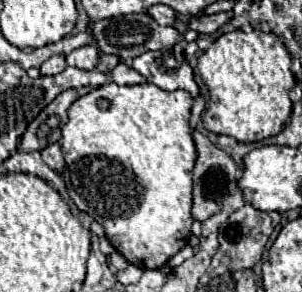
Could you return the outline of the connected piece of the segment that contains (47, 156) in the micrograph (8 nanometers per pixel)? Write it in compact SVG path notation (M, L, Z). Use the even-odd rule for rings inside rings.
M53 143L53 145L49 145L47 149L43 149L43 151L41 151L41 157L43 157L43 161L45 161L53 171L57 171L57 173L63 171L65 161L63 161L63 153L61 153L59 143Z

